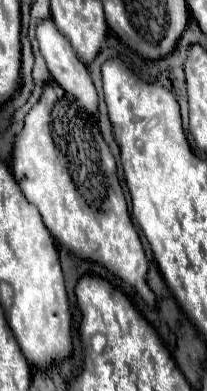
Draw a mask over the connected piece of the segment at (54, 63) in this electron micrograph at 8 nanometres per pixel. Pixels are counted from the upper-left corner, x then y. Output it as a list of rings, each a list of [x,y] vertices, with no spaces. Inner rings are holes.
[[[51,18],[39,22],[37,40],[39,40],[41,54],[47,62],[47,68],[51,76],[57,80],[57,84],[61,84],[67,92],[71,92],[89,114],[95,114],[97,112],[97,90],[91,82],[91,76],[85,64],[81,64],[81,60],[77,58],[69,40],[65,40],[59,34]]]

